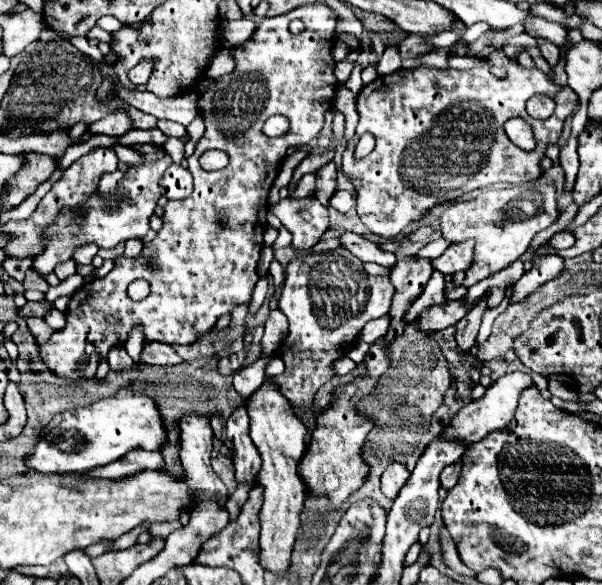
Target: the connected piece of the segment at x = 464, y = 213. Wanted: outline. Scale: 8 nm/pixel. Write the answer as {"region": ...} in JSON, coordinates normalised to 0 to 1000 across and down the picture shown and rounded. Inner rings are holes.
{"region":[[[905,313],[885,323],[855,323],[855,330],[836,325],[802,325],[797,333],[782,328],[782,340],[746,350],[729,368],[729,398],[749,419],[769,415],[776,409],[789,412],[786,450],[772,467],[767,487],[782,491],[799,477],[839,460],[852,446],[859,446],[879,422],[882,409],[925,378],[925,347],[922,347],[922,320]]]}

